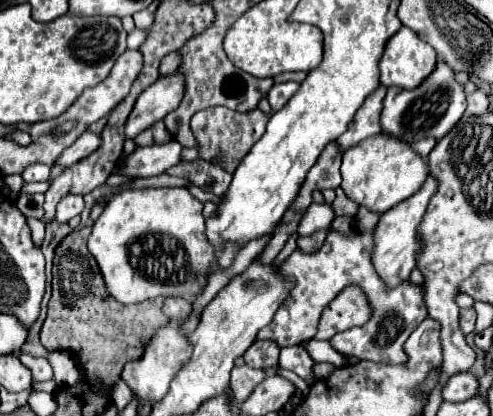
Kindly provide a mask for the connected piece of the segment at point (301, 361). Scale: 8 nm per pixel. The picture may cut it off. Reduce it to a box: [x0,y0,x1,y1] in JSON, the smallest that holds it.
[279,346,317,386]

